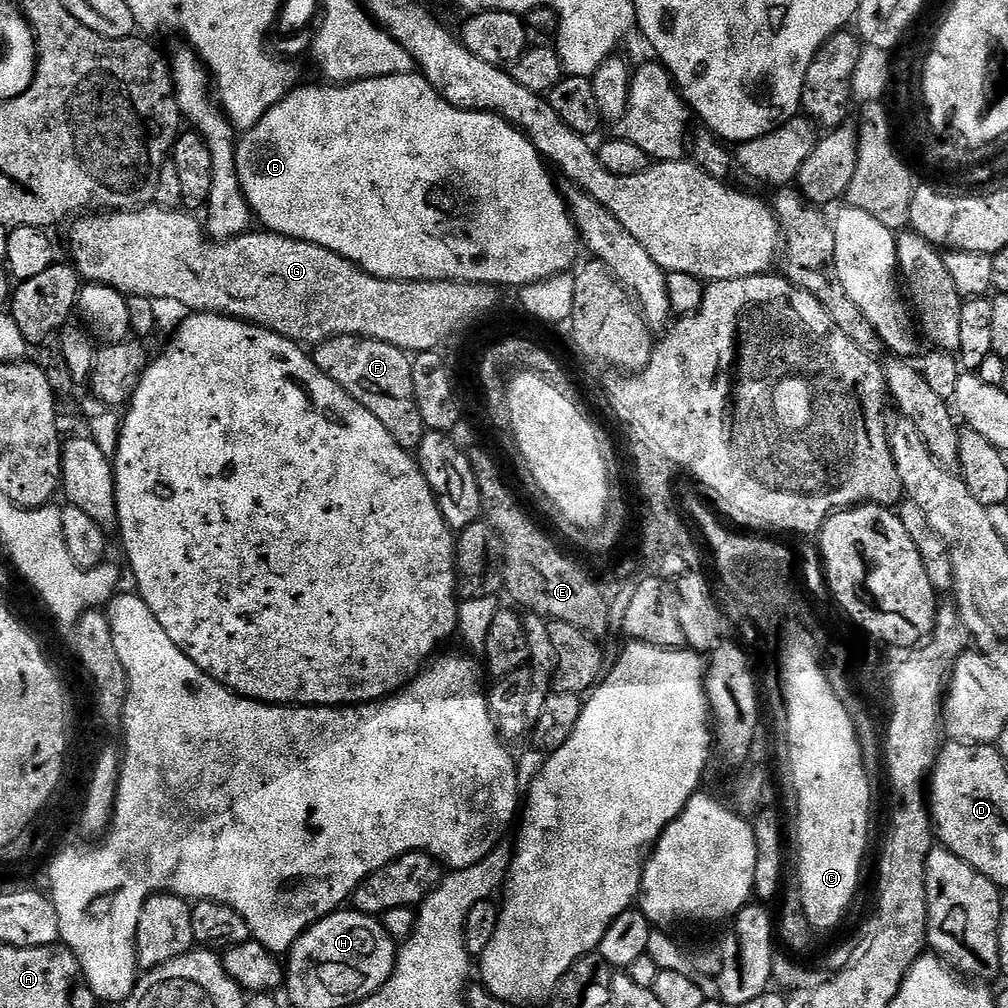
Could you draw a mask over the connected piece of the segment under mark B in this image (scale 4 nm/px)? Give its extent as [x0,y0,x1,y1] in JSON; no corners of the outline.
[235,74,578,290]

